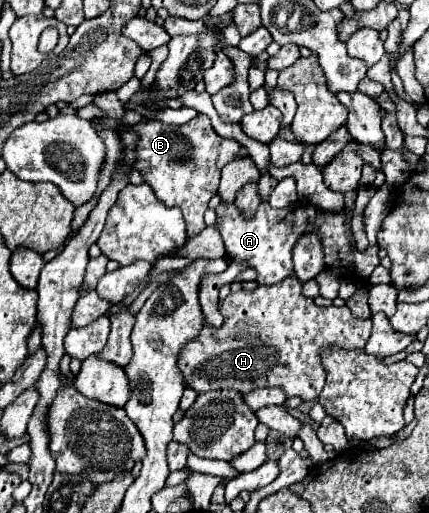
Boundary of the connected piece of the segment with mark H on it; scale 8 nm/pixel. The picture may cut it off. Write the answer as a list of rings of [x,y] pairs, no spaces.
[[[287,277],[275,285],[261,285],[253,293],[237,291],[229,293],[219,301],[219,311],[225,321],[219,329],[211,329],[203,321],[203,329],[195,341],[187,343],[179,351],[179,371],[183,373],[185,387],[197,393],[207,393],[213,389],[233,389],[243,397],[253,389],[261,387],[281,387],[287,397],[301,397],[303,401],[313,401],[319,397],[325,385],[325,371],[321,367],[317,351],[325,345],[335,345],[343,349],[363,349],[371,335],[371,319],[359,319],[349,307],[317,307],[313,299],[301,295],[301,283],[297,277]]]

